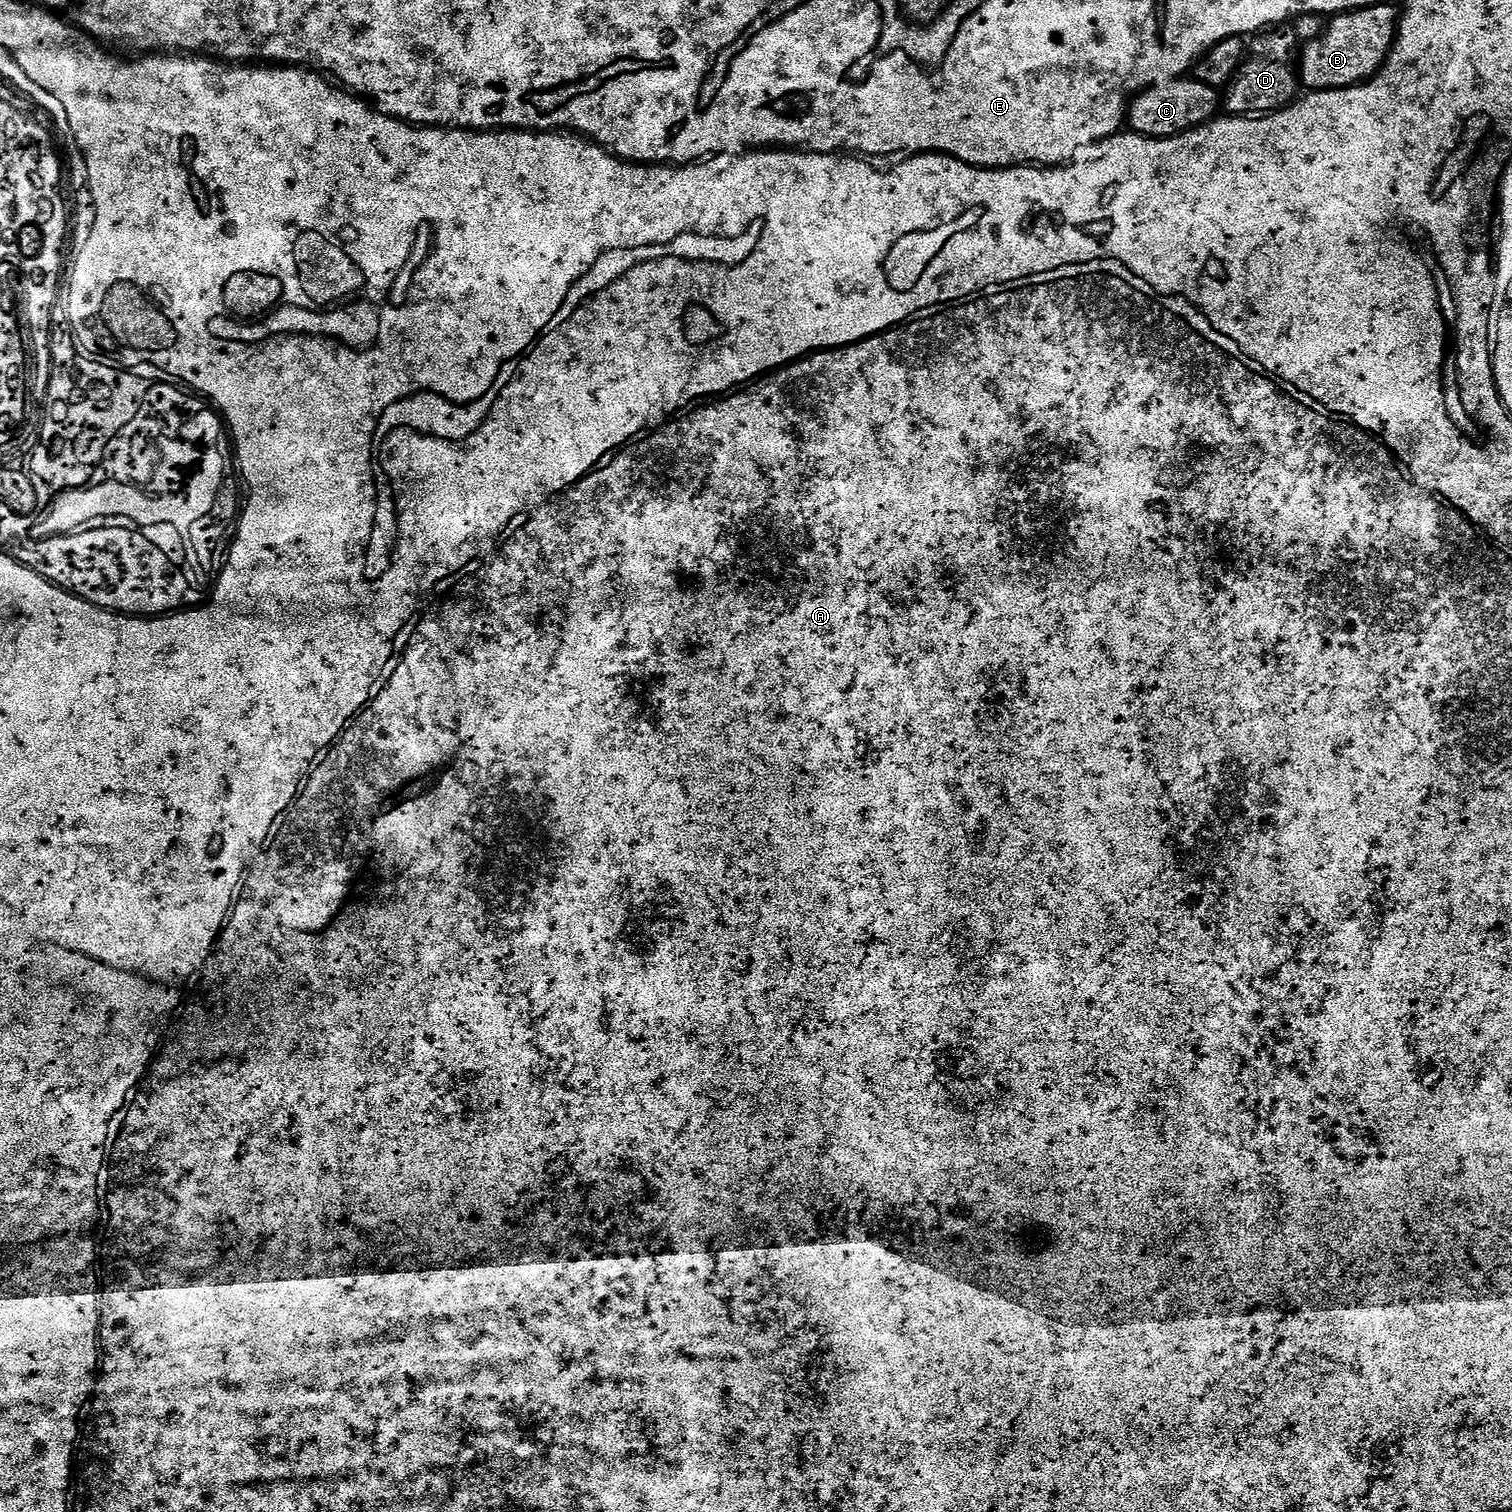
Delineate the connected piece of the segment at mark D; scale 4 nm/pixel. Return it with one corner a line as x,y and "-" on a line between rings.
1291,23
1277,24
1274,28
1265,28
1264,31
1255,33
1246,52
1247,59
1236,71
1231,84
1227,85
1227,111
1233,116
1266,116
1293,107
1302,92
1297,64
1301,44

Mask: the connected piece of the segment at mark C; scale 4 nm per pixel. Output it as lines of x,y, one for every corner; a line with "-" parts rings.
1195,78
1165,80
1163,84
1153,84
1143,92
1131,97
1126,124
1137,137
1153,140
1171,140
1183,132
1199,130
1217,115
1216,107
1222,104
1222,96
1209,84

